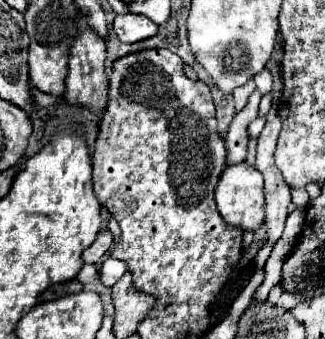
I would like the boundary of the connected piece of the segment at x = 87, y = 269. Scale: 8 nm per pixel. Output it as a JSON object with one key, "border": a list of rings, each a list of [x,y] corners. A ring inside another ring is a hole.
{"border":[[[84,264],[84,266],[80,268],[80,274],[76,276],[76,280],[78,280],[80,284],[88,284],[88,282],[92,282],[96,276],[98,276],[96,266],[94,266],[94,264]]]}

